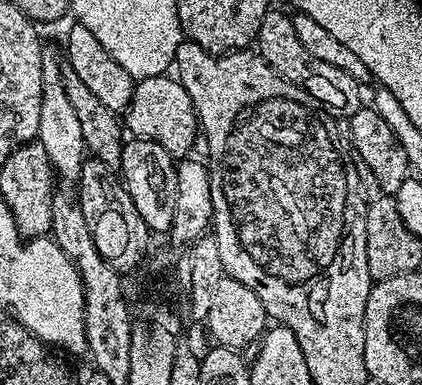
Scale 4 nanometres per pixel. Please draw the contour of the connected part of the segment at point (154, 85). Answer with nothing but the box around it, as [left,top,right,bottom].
[122,74,198,158]

